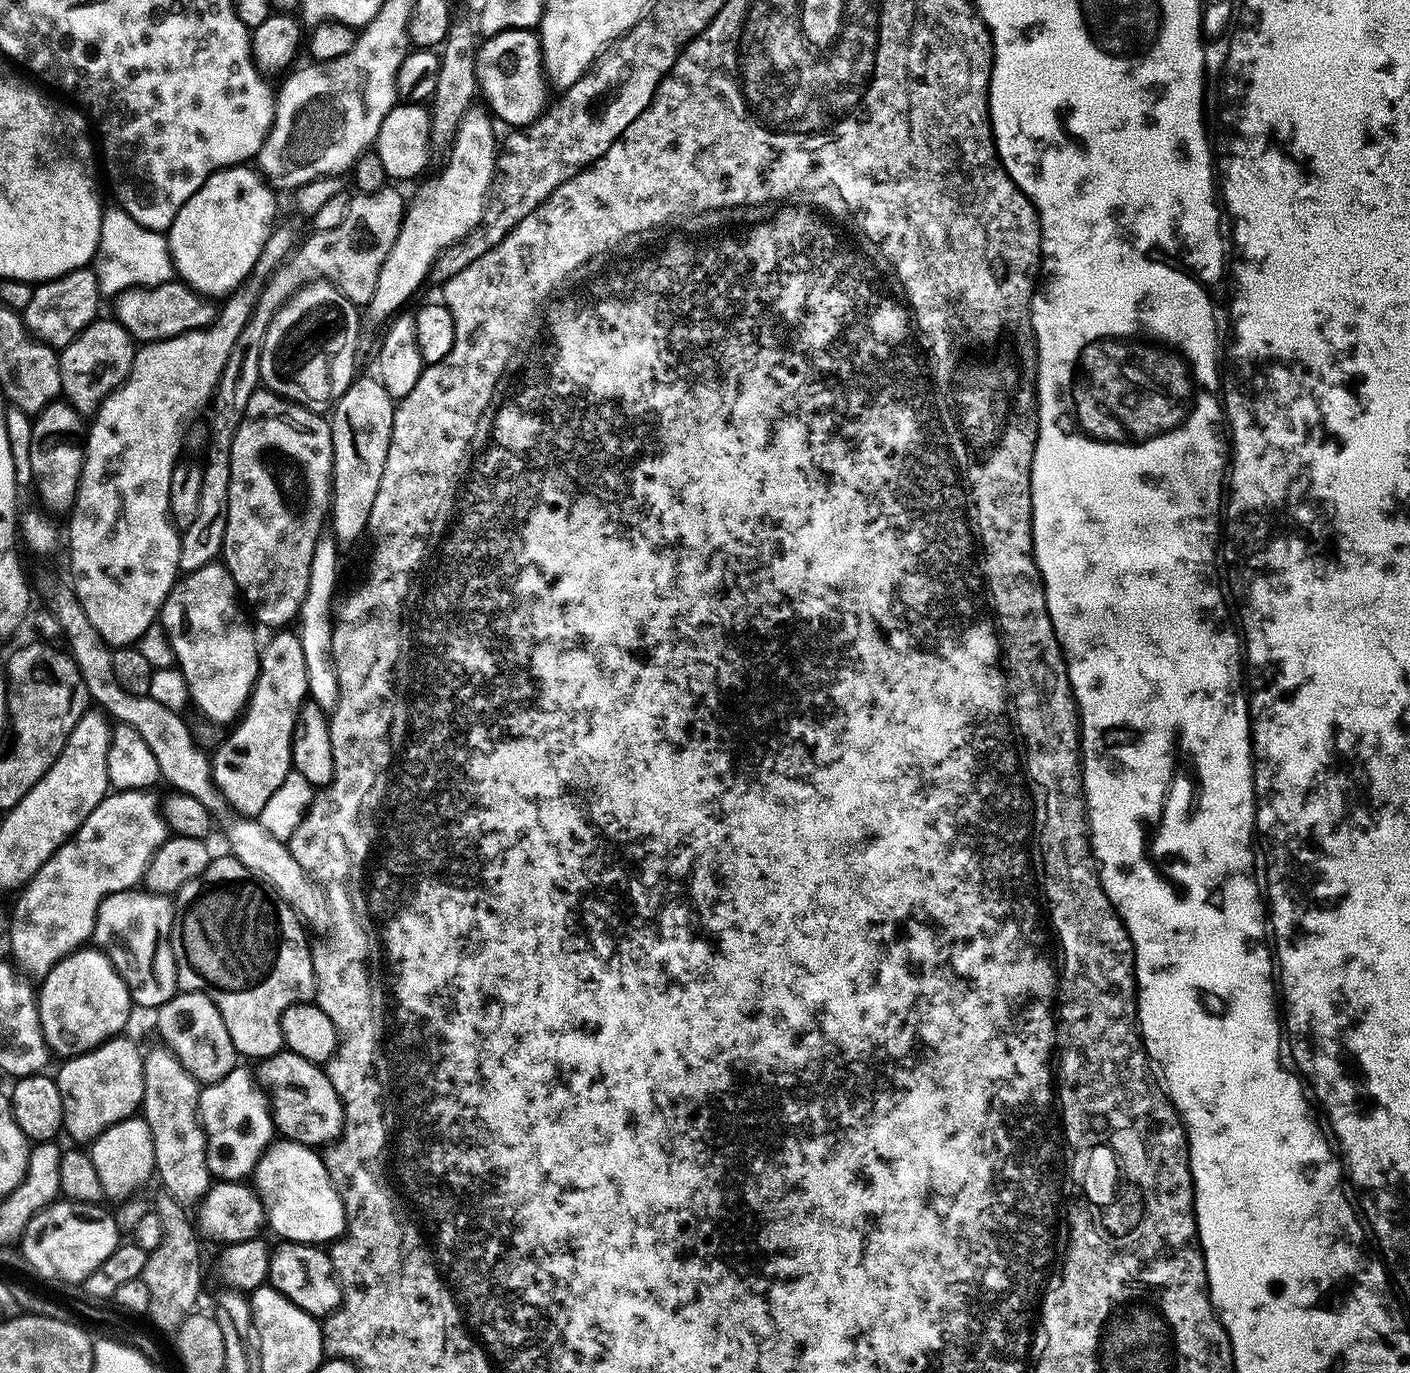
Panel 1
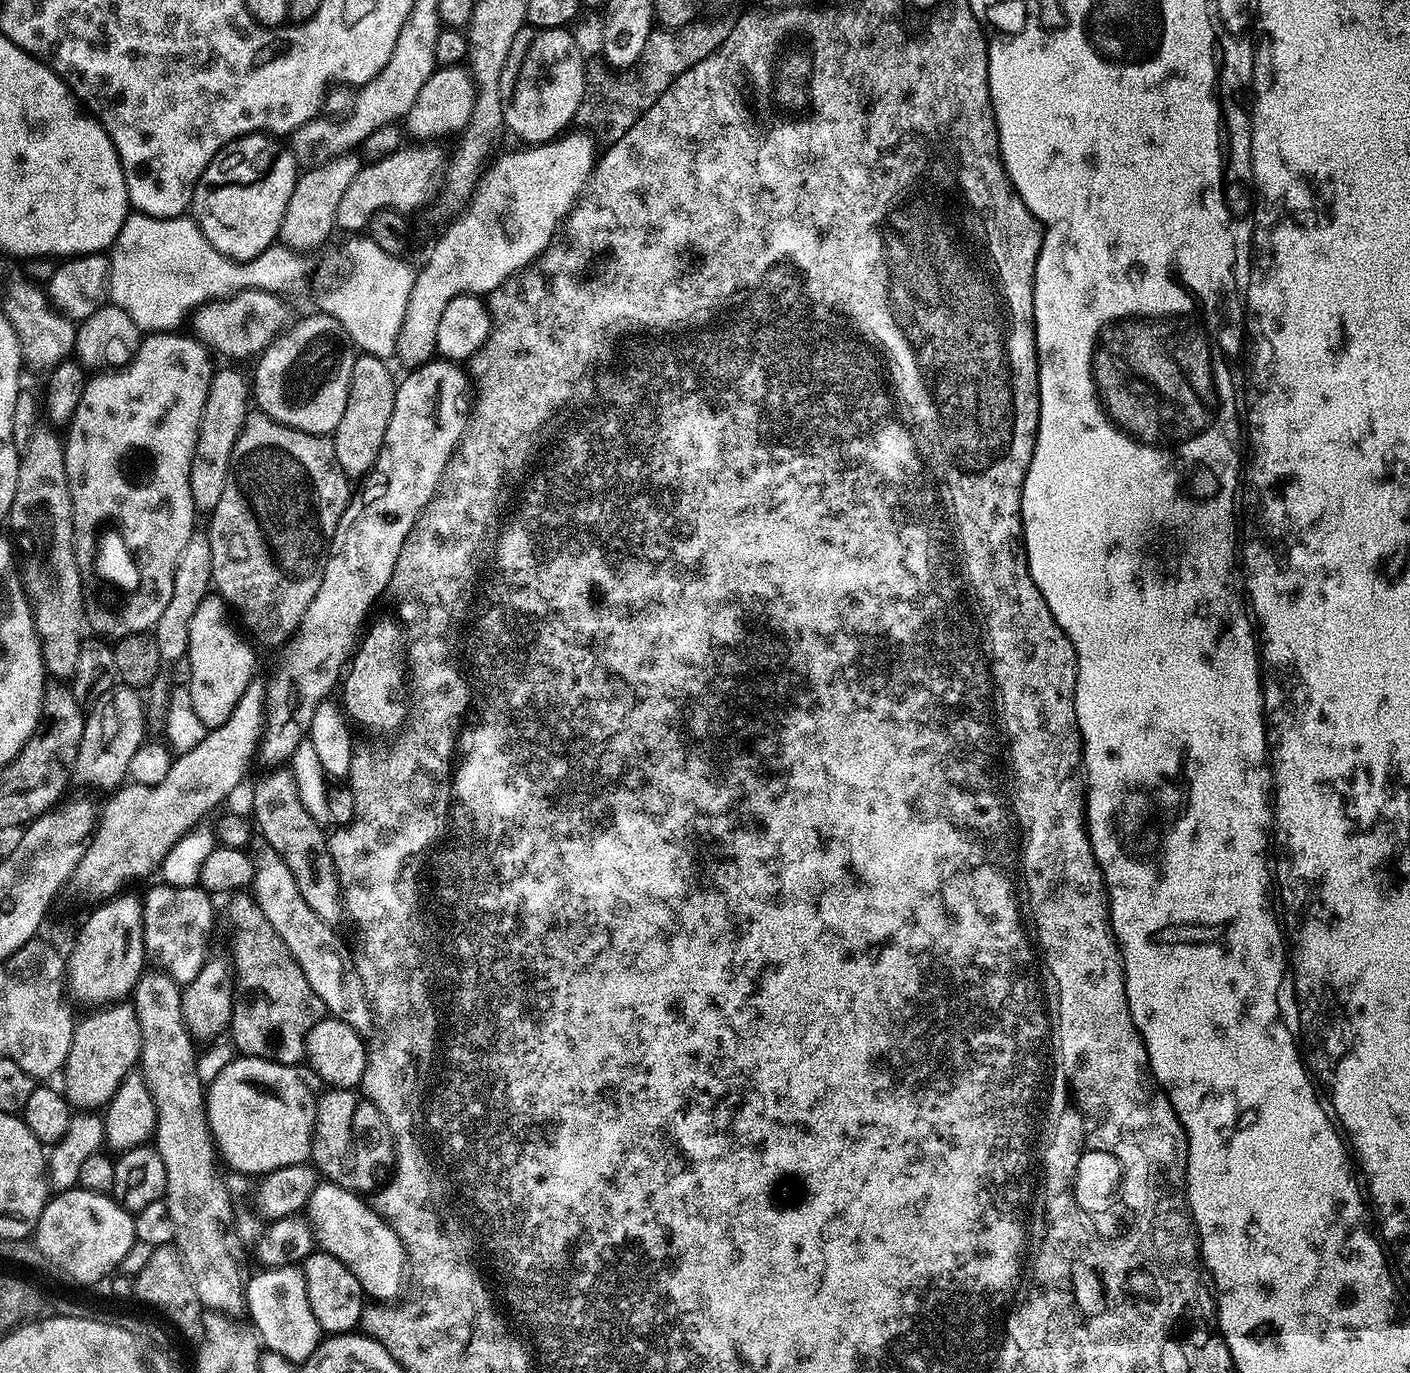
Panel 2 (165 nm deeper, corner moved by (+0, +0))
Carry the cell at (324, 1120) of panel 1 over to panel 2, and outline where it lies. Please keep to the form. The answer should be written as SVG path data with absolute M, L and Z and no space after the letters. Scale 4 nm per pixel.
M328 1088L316 1096L316 1126L312 1130L310 1160L325 1181L357 1194L368 1194L364 1192L379 1189L389 1175L395 1145L384 1115L368 1100L357 1096L356 1101L355 1095L351 1088Z

